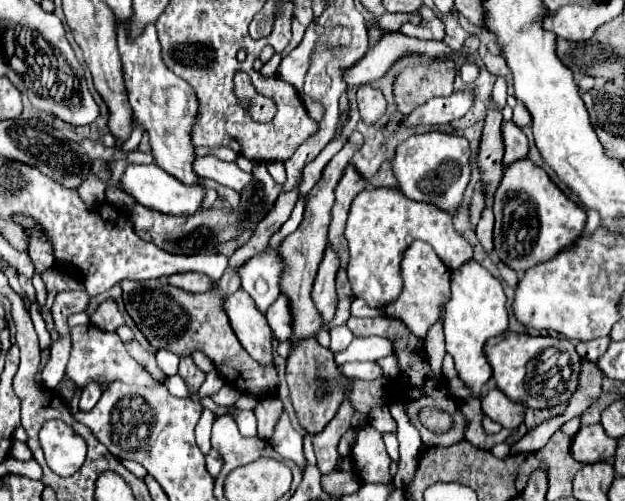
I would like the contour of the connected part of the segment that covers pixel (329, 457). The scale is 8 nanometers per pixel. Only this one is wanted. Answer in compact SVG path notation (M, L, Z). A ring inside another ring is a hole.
M344 401L338 413L334 415L334 419L330 421L330 425L322 433L314 435L314 453L316 453L318 469L322 475L328 475L336 469L336 463L340 459L336 447L340 437L344 435L344 423L346 423L346 429L350 427L352 413L354 413L354 407L350 405L350 401Z

